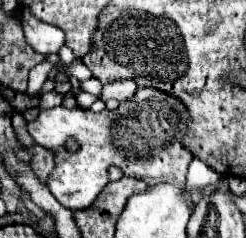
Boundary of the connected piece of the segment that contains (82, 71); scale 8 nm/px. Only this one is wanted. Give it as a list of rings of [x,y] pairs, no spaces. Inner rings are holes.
[[[82,61],[78,63],[71,63],[70,65],[66,66],[65,69],[58,69],[58,72],[63,73],[68,77],[74,76],[80,82],[84,82],[85,80],[93,77],[90,70]]]

